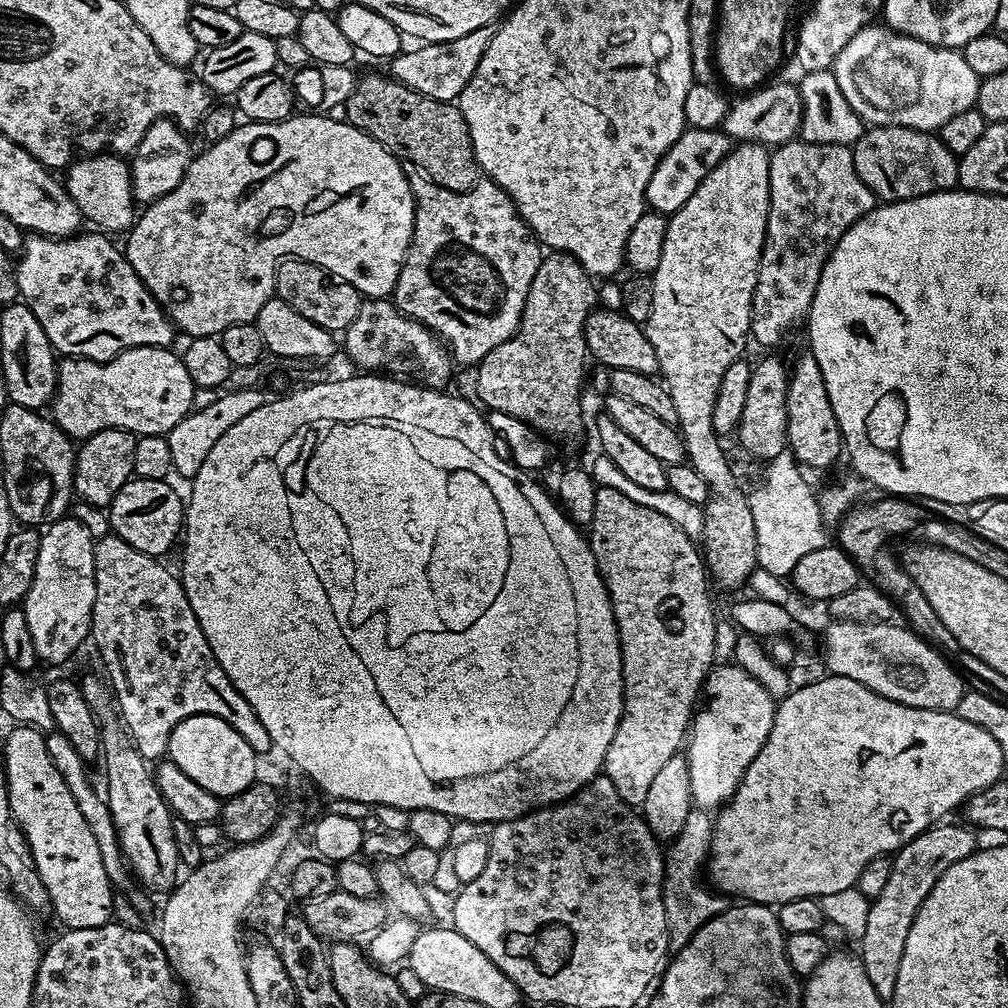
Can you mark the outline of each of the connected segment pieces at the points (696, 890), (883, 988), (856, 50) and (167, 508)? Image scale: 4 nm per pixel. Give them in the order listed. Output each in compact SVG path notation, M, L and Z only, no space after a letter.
M693 807L691 814L686 818L685 825L682 826L682 830L677 834L676 839L671 841L669 848L672 849L667 849L664 862L664 905L666 906L666 922L668 923L669 949L679 950L682 946L686 946L690 942L692 935L695 934L707 920L712 920L715 916L719 916L726 907L725 897L711 887L708 889L707 886L700 881L700 872L702 876L702 869L707 865L712 850L713 827L713 817L709 815L705 809Z
M937 822L918 834L910 842L901 846L899 852L891 857L892 869L886 887L870 903L870 915L866 918L866 934L858 937L858 955L866 966L866 974L870 974L870 983L878 990L880 999L891 1001L894 986L898 986L898 970L902 967L902 954L906 951L906 937L910 935L910 926L914 926L914 918L926 902L930 890L954 866L954 862L962 862L962 858L971 856L977 851L975 827L967 823L948 824Z
M880 22L858 30L842 46L834 71L846 102L869 125L910 127L924 132L939 130L954 114L974 107L981 82L957 49L927 44Z
M133 477L129 479L121 490L113 498L108 506L108 515L110 520L111 531L128 542L134 548L142 551L146 555L152 557L163 557L172 546L174 540L179 539L181 530L183 529L183 516L185 513L184 500L182 496L169 485L170 482L156 479L144 479Z

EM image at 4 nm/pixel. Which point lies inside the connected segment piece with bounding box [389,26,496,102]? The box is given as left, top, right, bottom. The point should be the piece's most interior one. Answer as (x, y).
(441, 71)

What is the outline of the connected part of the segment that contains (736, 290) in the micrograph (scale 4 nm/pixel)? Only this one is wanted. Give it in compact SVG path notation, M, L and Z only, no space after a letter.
M743 142L737 143L735 147L733 147L732 151L726 154L726 158L722 158L722 162L718 162L718 166L714 166L714 170L710 170L710 174L706 174L706 178L702 178L702 182L698 186L698 190L694 190L694 194L690 194L690 198L686 201L686 203L683 204L679 210L671 213L670 219L668 221L668 229L666 230L666 242L662 246L662 262L658 262L658 270L652 273L650 277L652 281L652 289L654 290L654 302L656 303L655 306L650 310L650 318L648 319L646 325L646 331L648 337L650 338L650 346L654 346L654 354L658 354L658 366L660 367L659 375L662 377L663 383L668 389L670 398L674 398L674 410L678 410L678 431L680 433L680 436L684 439L684 451L686 453L687 463L692 465L693 470L695 470L698 475L700 475L702 478L706 478L706 482L708 483L708 501L702 506L704 510L704 535L702 537L702 555L706 561L706 567L710 573L711 579L715 581L715 583L717 580L718 583L725 584L725 586L728 588L736 588L739 586L739 584L747 585L752 573L755 572L758 567L758 516L754 511L753 501L751 504L751 502L748 501L746 497L744 497L744 492L742 489L740 489L740 484L738 481L736 481L735 474L732 473L732 464L730 461L728 461L728 456L726 453L724 453L723 446L720 445L721 437L714 430L714 402L716 401L718 394L720 393L720 383L722 382L722 378L726 374L726 370L730 370L730 366L734 366L734 362L741 359L741 357L745 355L744 347L746 347L747 344L750 344L750 333L752 331L752 299L754 298L754 290L756 289L756 283L758 282L760 259L762 258L762 254L764 253L764 246L768 239L768 215L770 214L771 201L769 149L762 144L746 144Z

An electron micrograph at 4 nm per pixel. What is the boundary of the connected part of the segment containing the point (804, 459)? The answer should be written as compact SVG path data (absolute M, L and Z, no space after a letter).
M811 354L798 357L796 368L794 364L791 369L786 410L788 411L789 435L787 447L797 456L795 459L805 469L828 468L839 456L841 459L842 437L838 418L834 418L834 410L826 394L826 382L822 378L822 370Z

